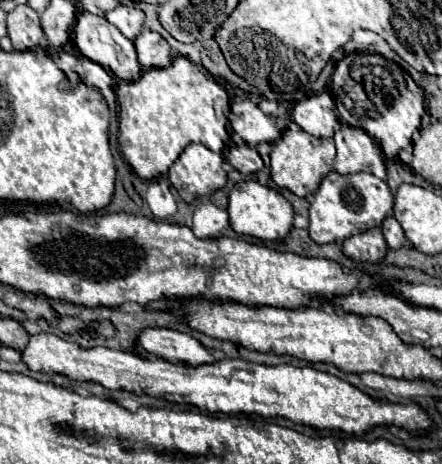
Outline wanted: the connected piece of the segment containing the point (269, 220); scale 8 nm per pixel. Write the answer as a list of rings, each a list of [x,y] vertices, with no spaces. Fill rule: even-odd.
[[[246,180],[242,184],[236,184],[230,190],[228,216],[230,216],[232,230],[238,234],[254,236],[260,240],[284,240],[292,228],[294,210],[290,206],[290,202],[284,196],[280,196],[276,190],[262,186],[256,180]]]

